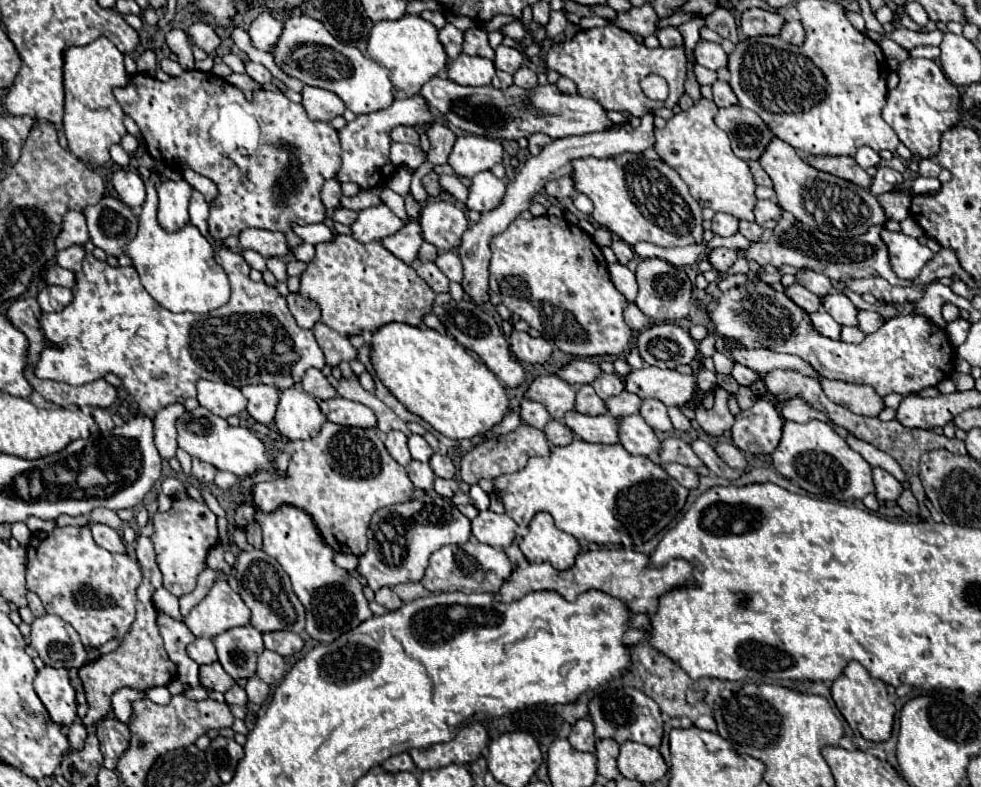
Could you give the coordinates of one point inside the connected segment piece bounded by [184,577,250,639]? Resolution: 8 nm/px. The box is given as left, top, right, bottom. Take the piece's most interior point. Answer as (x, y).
(222, 609)

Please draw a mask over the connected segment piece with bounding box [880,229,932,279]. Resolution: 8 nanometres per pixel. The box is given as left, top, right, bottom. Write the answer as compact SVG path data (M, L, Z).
M884 229L880 235L888 245L892 269L900 279L916 279L922 267L932 259L932 251L926 245L920 245L918 239L908 237L902 231L892 233Z

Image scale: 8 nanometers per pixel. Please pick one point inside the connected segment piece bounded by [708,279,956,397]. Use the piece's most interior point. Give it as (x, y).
(904, 355)

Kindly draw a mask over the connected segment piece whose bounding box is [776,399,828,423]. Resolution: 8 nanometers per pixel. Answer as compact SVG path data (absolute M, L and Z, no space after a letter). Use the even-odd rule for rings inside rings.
M776 399L776 403L780 405L780 413L784 419L798 421L798 423L806 423L810 419L828 421L828 419L824 419L824 415L820 415L820 411L812 411L812 407L808 407L808 403L804 403L802 399L790 399L788 403L780 403Z

